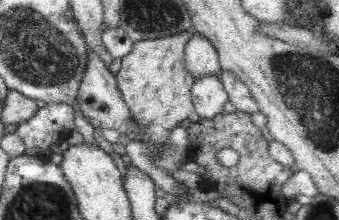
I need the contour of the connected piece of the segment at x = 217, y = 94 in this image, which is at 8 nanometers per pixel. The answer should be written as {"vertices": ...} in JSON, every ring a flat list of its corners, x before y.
{"vertices":[[220,73,196,79,191,94,195,111,206,120,222,113,228,101,228,92,220,80]]}

